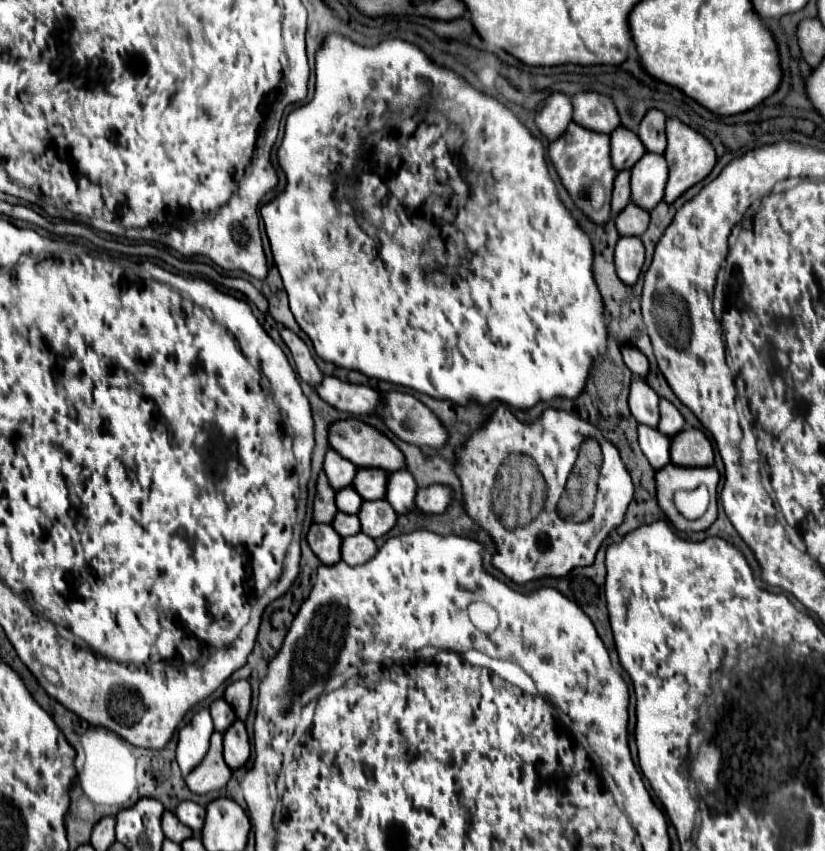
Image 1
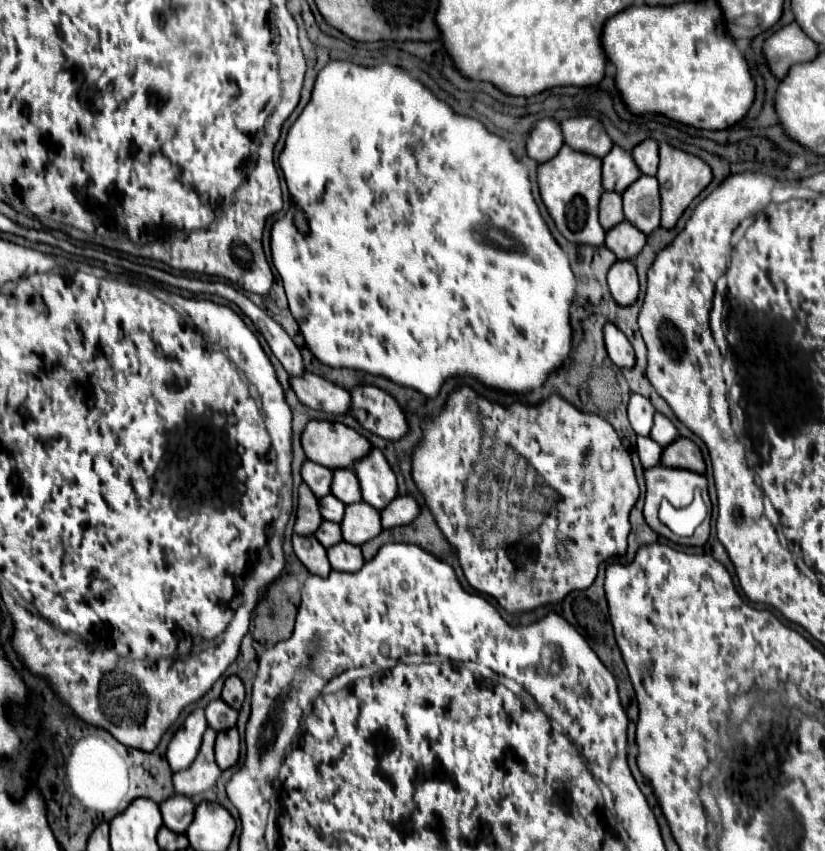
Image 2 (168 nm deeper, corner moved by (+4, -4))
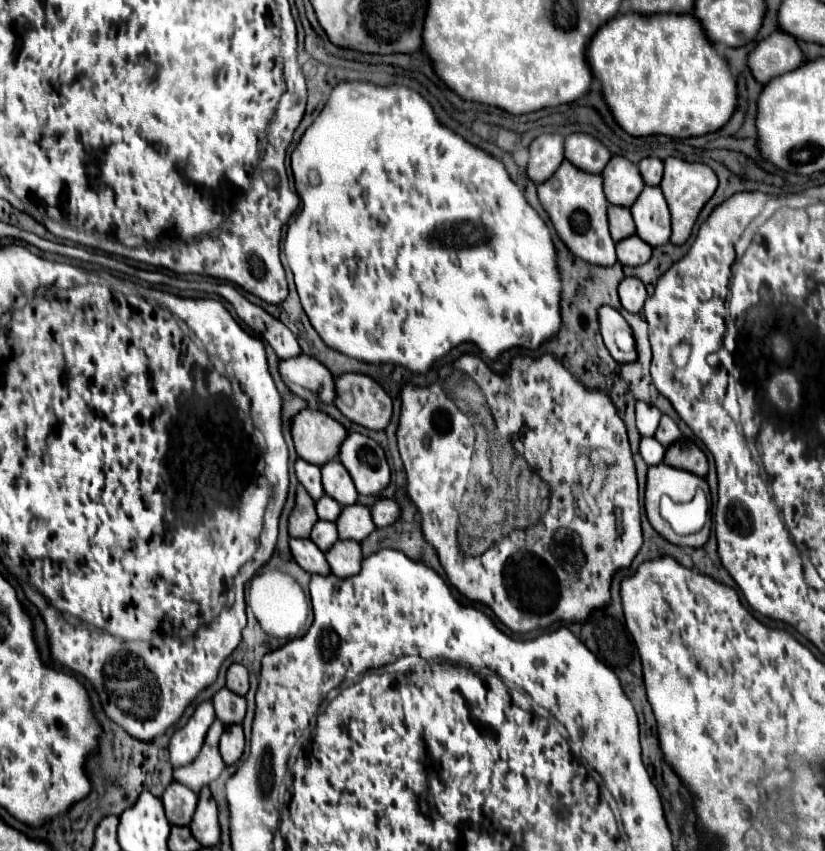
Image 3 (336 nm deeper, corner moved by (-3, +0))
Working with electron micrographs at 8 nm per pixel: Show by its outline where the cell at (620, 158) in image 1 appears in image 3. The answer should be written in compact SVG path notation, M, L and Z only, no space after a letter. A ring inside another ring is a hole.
M612 156L602 176L604 176L606 198L610 204L616 204L616 206L630 208L638 198L638 194L642 192L642 188L646 186L638 166L624 156Z

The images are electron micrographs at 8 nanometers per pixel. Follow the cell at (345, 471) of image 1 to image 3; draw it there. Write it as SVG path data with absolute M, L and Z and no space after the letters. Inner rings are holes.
M298 458L294 470L296 470L296 476L298 476L300 484L308 490L308 494L310 494L314 500L318 500L318 498L324 496L324 488L322 488L320 468L318 468L318 466L308 464L308 462L304 462L304 460Z

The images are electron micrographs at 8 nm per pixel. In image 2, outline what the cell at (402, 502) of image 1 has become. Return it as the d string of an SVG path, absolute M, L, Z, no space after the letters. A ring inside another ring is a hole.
M371 448L367 456L353 462L351 470L359 480L363 500L373 508L381 510L397 496L397 478L379 448Z

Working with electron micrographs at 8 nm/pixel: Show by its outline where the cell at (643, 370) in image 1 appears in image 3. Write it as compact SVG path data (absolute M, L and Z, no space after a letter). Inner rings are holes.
M610 306L600 308L600 332L604 338L606 348L610 350L612 358L618 364L626 364L636 360L636 340L632 336L632 328L628 322L622 318L622 314Z

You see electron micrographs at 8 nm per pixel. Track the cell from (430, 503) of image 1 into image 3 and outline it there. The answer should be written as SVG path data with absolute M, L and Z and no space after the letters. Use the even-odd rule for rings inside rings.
M380 498L372 506L372 518L378 528L386 528L388 524L394 524L396 516L400 516L400 512L402 512L400 504L390 498Z

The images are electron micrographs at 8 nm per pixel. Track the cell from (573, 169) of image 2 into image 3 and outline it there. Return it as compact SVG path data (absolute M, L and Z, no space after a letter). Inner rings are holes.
M564 160L546 182L538 184L538 198L550 214L558 236L572 248L574 256L598 266L612 266L616 262L614 240L608 232L608 200L602 190L602 174L588 174Z

